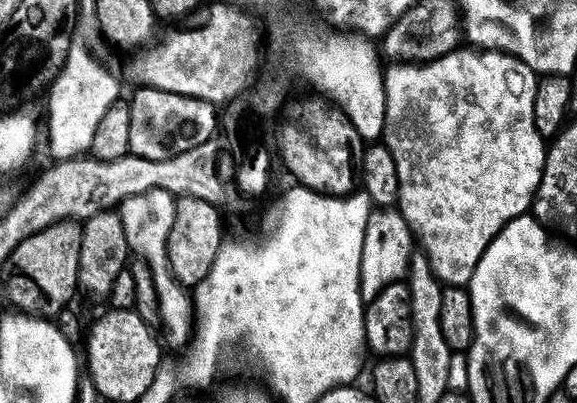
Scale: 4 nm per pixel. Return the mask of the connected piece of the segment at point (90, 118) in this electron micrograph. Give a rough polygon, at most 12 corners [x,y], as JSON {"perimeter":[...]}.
{"perimeter":[[72,42],[49,93],[52,160],[86,156],[119,79]]}

